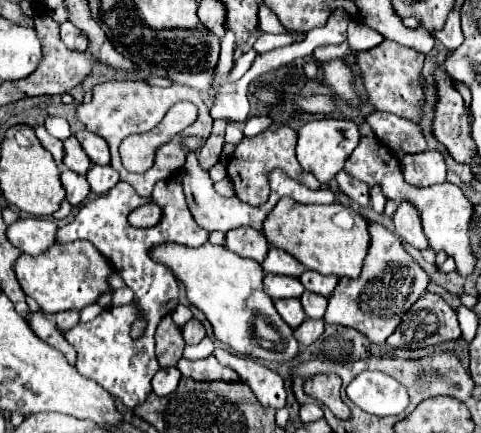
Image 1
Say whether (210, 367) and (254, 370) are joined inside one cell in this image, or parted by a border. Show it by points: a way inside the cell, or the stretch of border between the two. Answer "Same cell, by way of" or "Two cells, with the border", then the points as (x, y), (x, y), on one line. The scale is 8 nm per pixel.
Two cells, with the border (213, 355), (221, 365), (230, 367), (234, 372), (237, 372), (239, 380)

